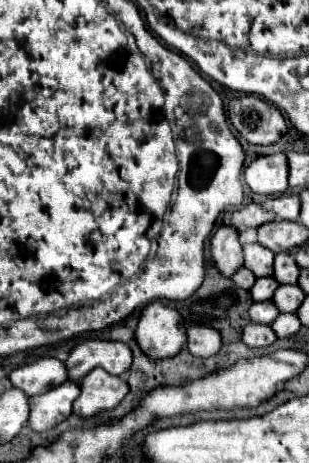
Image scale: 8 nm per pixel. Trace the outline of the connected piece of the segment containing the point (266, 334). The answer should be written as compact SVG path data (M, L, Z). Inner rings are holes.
M249 323L243 327L243 333L241 333L241 341L247 345L247 347L269 347L273 341L275 341L275 333L271 331L269 325L255 325L255 323Z

